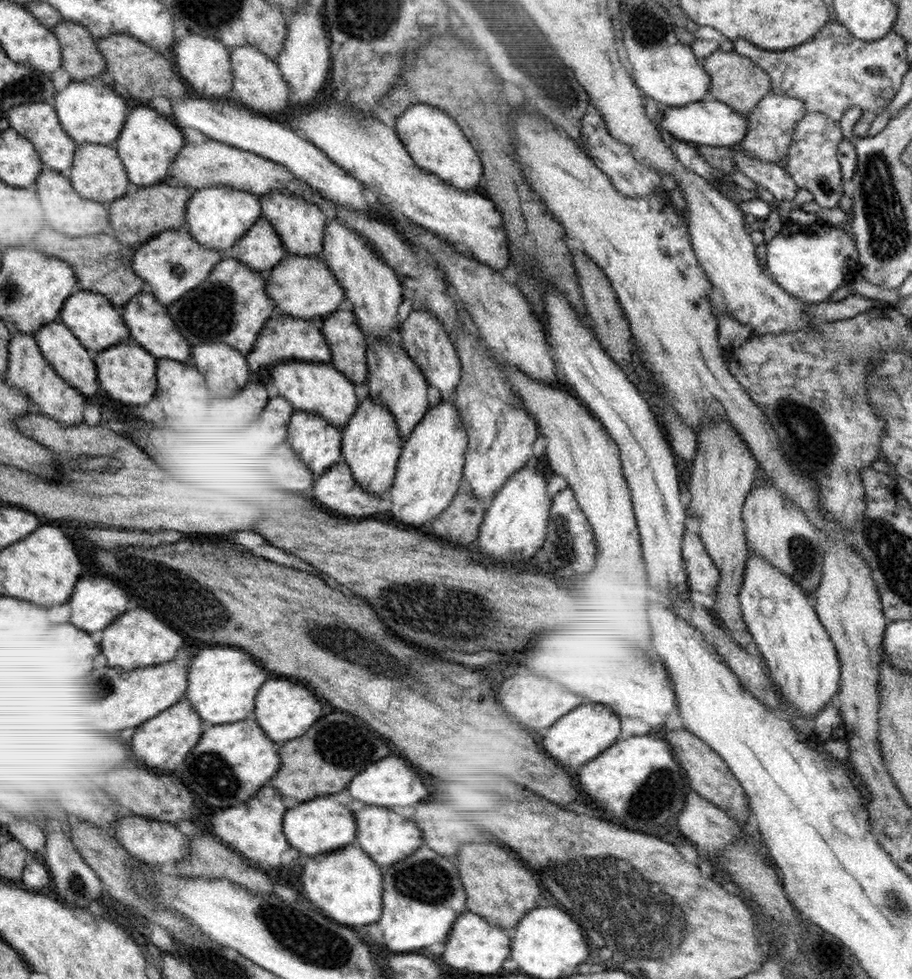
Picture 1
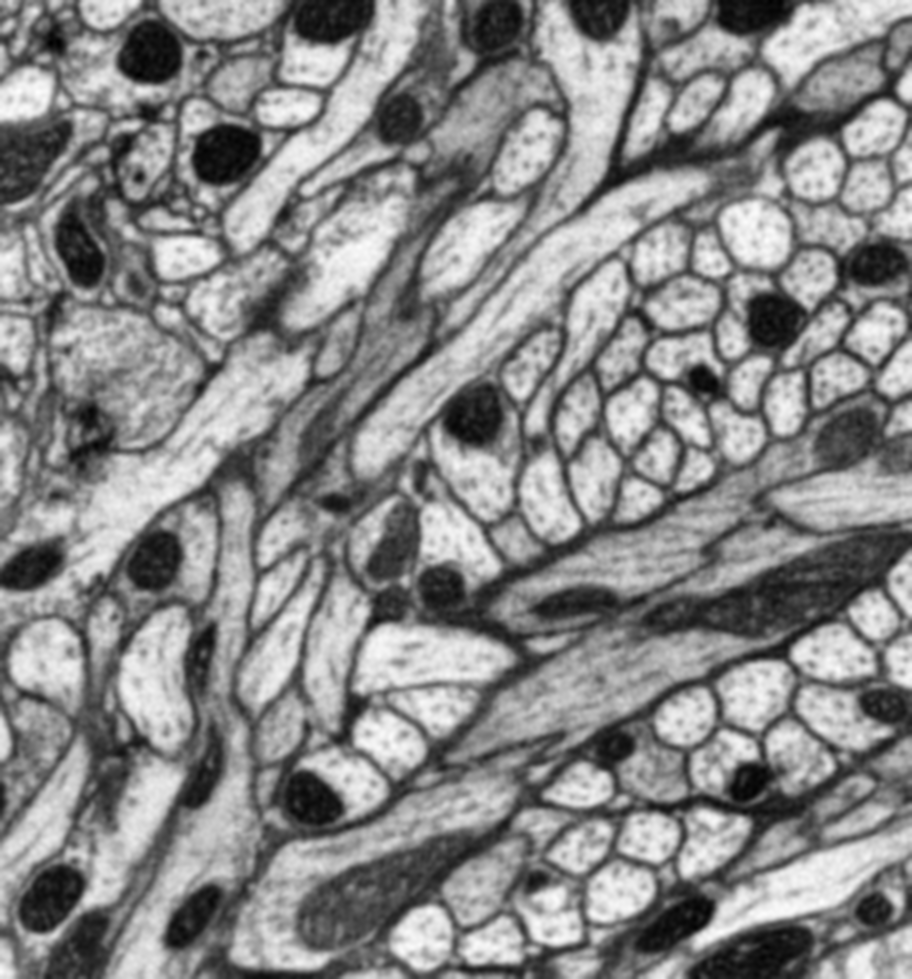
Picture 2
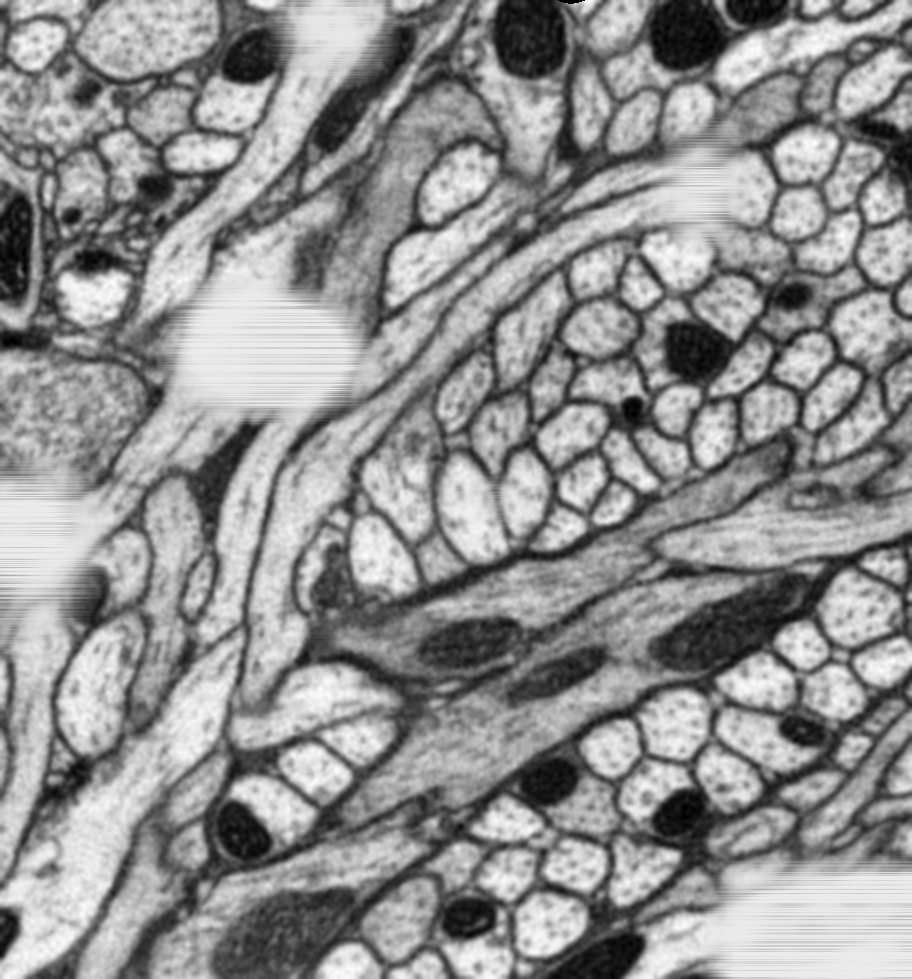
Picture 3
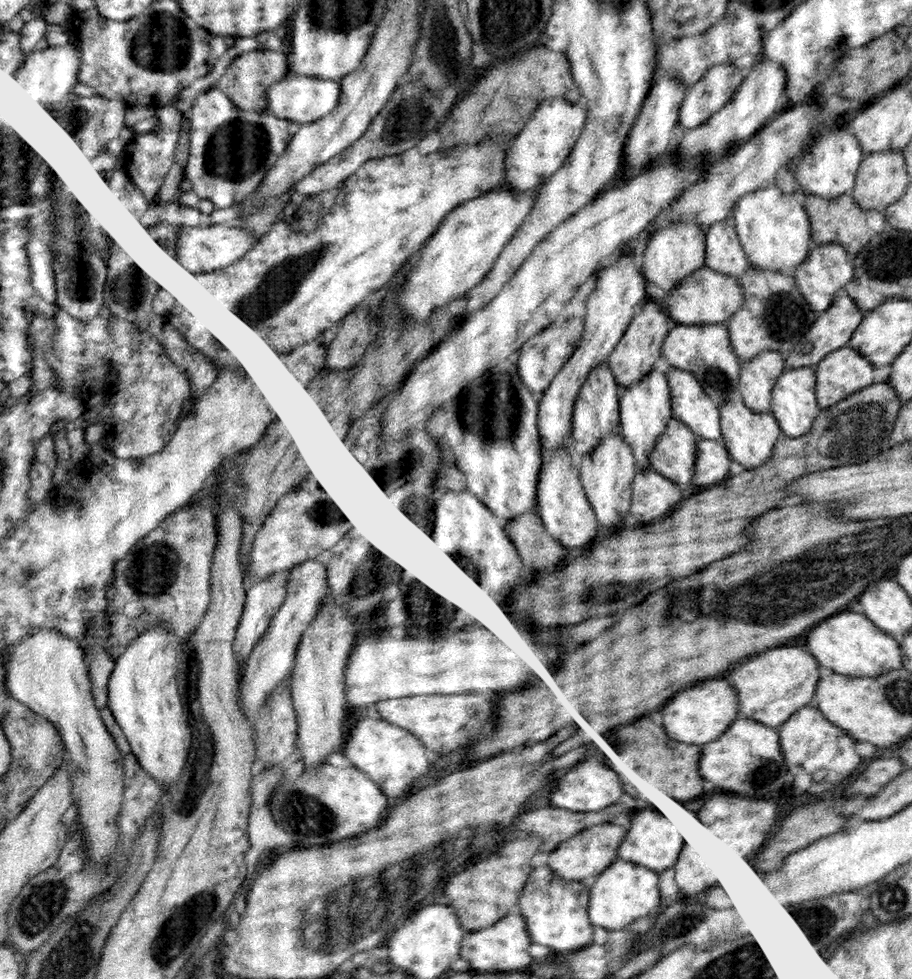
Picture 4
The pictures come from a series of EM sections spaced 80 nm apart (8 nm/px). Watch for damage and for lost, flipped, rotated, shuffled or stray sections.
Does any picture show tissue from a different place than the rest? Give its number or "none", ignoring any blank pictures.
none

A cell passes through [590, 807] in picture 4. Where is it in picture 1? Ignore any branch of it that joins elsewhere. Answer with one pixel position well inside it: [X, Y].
[394, 783]

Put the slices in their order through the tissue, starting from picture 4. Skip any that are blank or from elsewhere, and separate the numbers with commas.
4, 2, 3, 1

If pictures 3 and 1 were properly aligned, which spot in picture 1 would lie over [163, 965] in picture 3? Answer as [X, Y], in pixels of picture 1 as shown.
[725, 933]

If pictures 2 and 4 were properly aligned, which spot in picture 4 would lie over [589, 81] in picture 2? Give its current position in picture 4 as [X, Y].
[603, 68]

